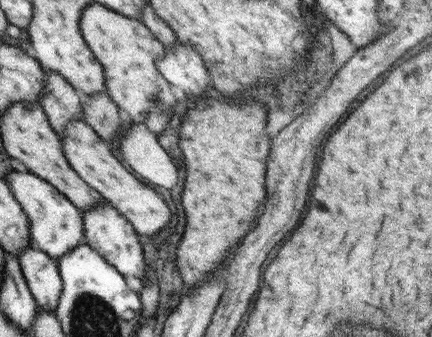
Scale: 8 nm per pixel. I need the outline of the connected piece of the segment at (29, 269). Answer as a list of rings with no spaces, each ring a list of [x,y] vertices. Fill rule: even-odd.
[[[34,246],[27,247],[18,260],[39,308],[55,313],[63,288],[57,261]]]

